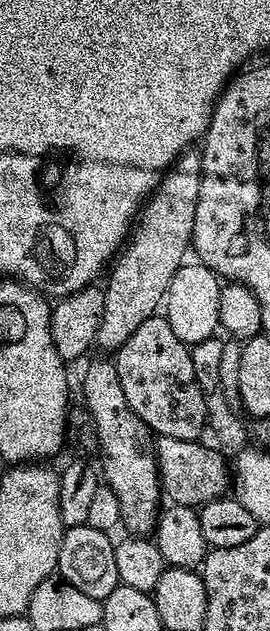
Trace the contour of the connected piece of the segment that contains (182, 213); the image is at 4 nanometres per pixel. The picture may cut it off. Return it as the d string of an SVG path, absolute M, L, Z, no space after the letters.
M185 152L176 160L175 166L171 167L161 178L160 183L156 185L156 189L152 191L148 201L140 207L139 215L129 233L127 242L124 243L119 254L116 255L114 261L111 263L110 269L107 271L106 279L108 278L108 286L103 287L104 292L104 307L102 308L102 324L98 324L98 332L96 333L95 345L101 346L101 351L115 352L122 348L122 344L126 344L126 340L130 340L130 336L134 336L134 331L142 324L142 320L153 317L163 307L168 293L168 286L174 280L174 276L178 272L178 268L185 265L186 258L184 253L189 253L192 244L192 232L194 230L194 212L198 206L198 188L200 187L200 154L194 152Z

